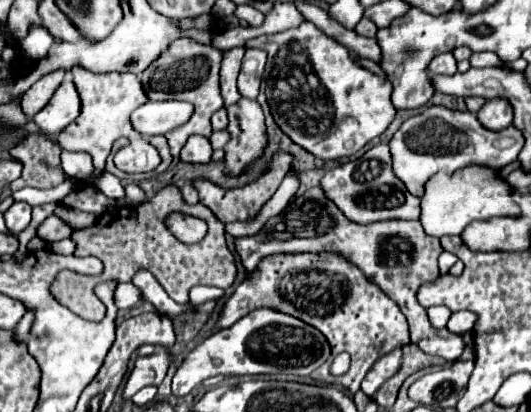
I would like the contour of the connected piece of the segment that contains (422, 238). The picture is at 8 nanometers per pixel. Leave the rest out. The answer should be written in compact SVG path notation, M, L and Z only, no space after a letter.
M321 186L305 190L295 202L279 216L269 218L263 230L253 236L235 238L235 250L247 276L257 268L257 264L271 254L279 252L339 252L357 268L361 268L367 278L375 282L405 314L411 328L411 344L419 346L427 354L437 354L449 362L461 356L465 342L459 334L447 328L433 328L425 308L417 302L417 290L423 282L435 280L439 276L437 258L443 252L439 238L425 234L419 220L389 220L355 224L343 216L339 208L323 194Z

